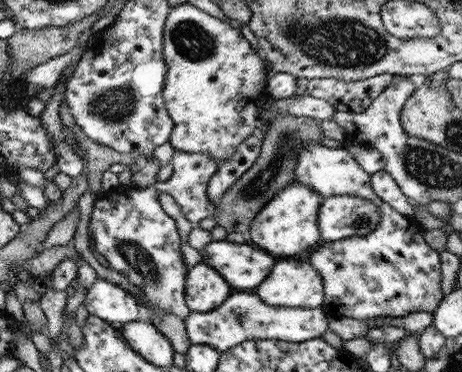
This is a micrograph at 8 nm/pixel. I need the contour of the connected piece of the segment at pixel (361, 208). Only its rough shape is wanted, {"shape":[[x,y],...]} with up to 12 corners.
{"shape":[[326,196],[318,214],[328,243],[378,228],[376,204],[362,196]]}

